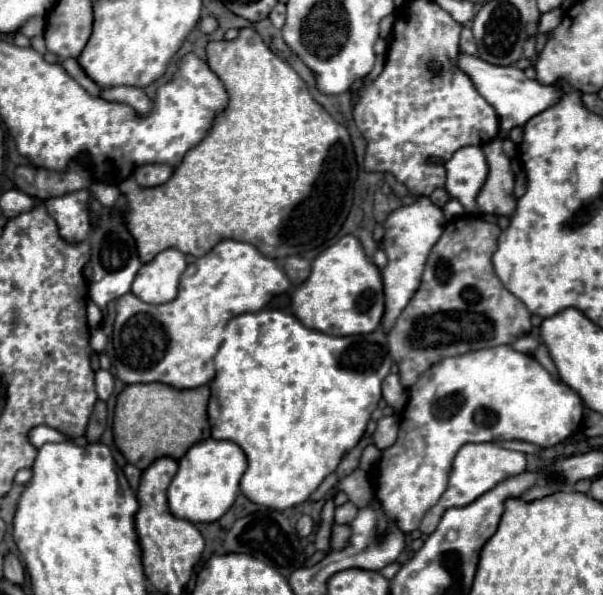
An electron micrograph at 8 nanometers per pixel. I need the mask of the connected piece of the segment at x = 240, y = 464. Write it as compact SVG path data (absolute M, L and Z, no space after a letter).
M206 439L188 449L188 453L178 461L178 473L168 487L170 513L178 519L190 523L212 523L220 519L238 495L240 477L246 469L244 451L232 441Z

